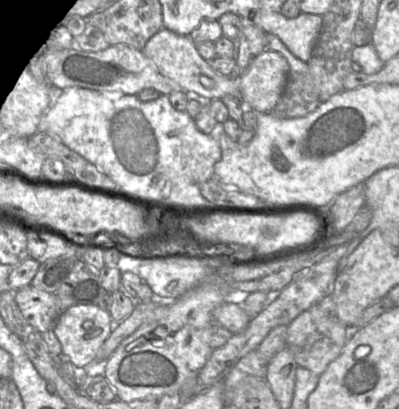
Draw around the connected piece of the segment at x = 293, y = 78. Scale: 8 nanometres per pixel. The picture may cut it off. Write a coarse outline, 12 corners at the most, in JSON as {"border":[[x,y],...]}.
{"border":[[271,33],[265,50],[289,65],[284,91],[271,114],[297,118],[321,101],[307,62]]}

